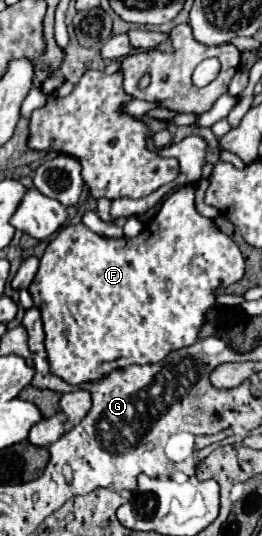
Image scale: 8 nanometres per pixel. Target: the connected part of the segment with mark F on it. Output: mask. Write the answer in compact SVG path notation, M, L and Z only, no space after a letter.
M183 186L183 188L177 188L175 192L171 192L165 198L165 202L161 204L161 210L157 212L157 216L153 218L155 220L155 230L151 230L151 226L147 226L137 238L127 238L127 236L123 236L123 238L105 238L105 236L99 236L93 230L89 230L85 224L69 224L63 230L59 230L57 236L47 244L45 254L41 256L37 276L29 286L29 292L31 292L33 300L35 300L35 306L41 310L41 316L43 316L45 350L47 350L47 358L49 358L49 364L51 364L51 372L55 376L59 376L65 382L77 386L79 382L89 382L89 380L101 378L109 370L109 366L113 362L121 364L119 360L123 360L123 366L129 366L129 364L155 364L155 362L161 362L169 352L191 346L197 340L197 334L199 334L199 328L203 324L205 312L211 308L211 296L217 290L221 290L225 286L231 286L231 284L235 284L235 282L239 282L243 278L245 260L243 260L243 254L237 248L237 244L227 234L223 234L213 224L213 220L207 220L207 218L199 216L199 212L195 212L193 198L195 198L195 188L193 186Z

